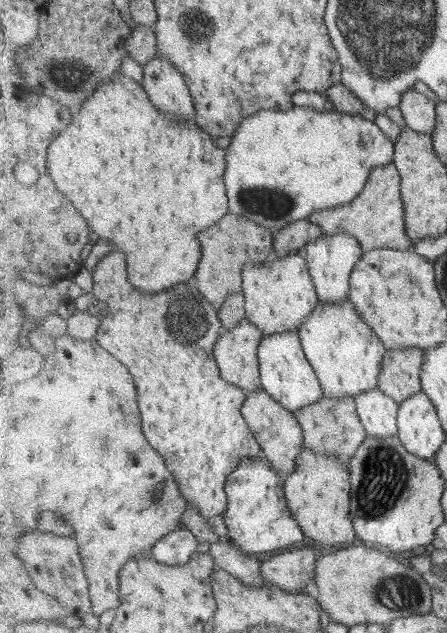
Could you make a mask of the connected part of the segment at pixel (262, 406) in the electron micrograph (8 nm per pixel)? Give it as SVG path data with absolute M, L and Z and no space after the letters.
M265 389L247 394L242 406L243 418L254 430L257 441L262 445L263 454L272 463L274 469L283 476L293 474L304 448L304 431L294 413L285 409L282 403L275 401L275 398L271 397L271 394Z

